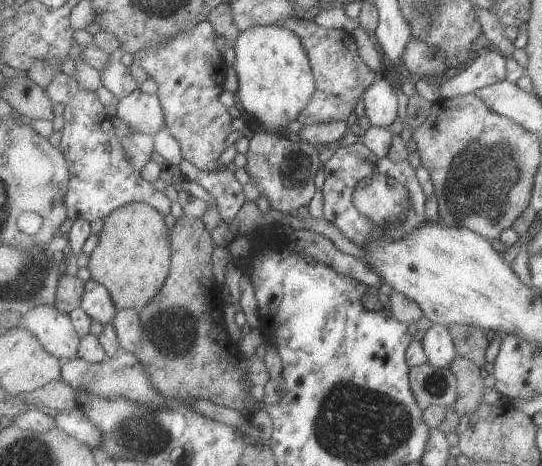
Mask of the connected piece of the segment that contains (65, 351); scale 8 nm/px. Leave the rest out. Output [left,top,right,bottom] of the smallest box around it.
[22,305,83,362]

